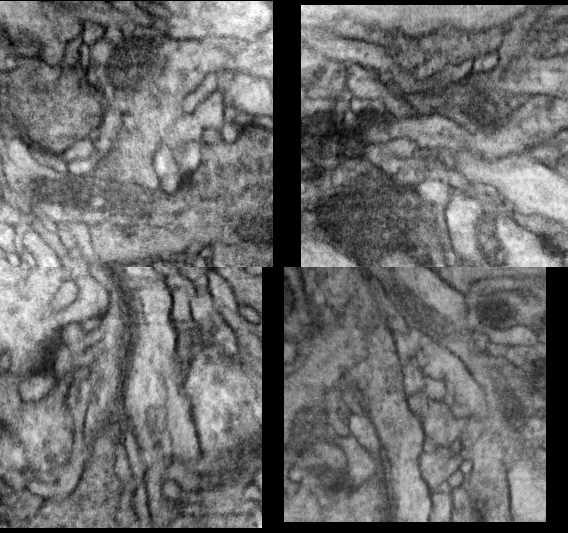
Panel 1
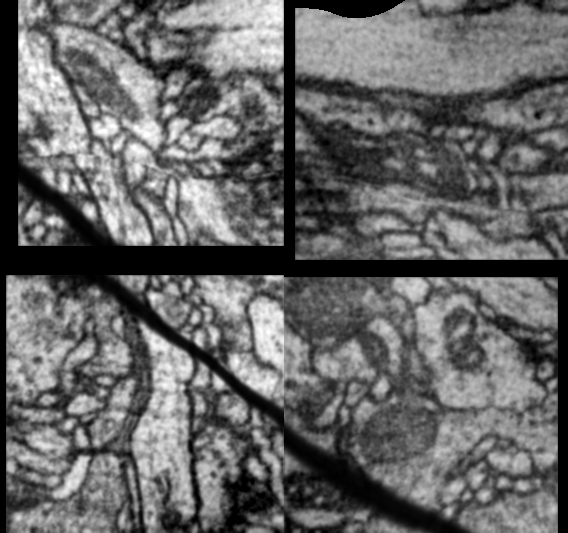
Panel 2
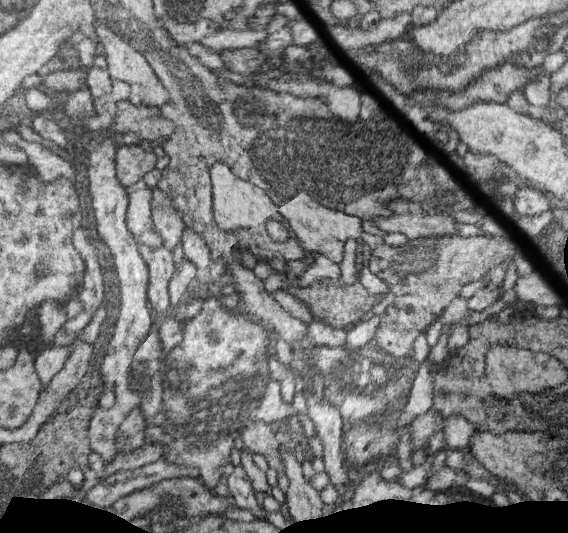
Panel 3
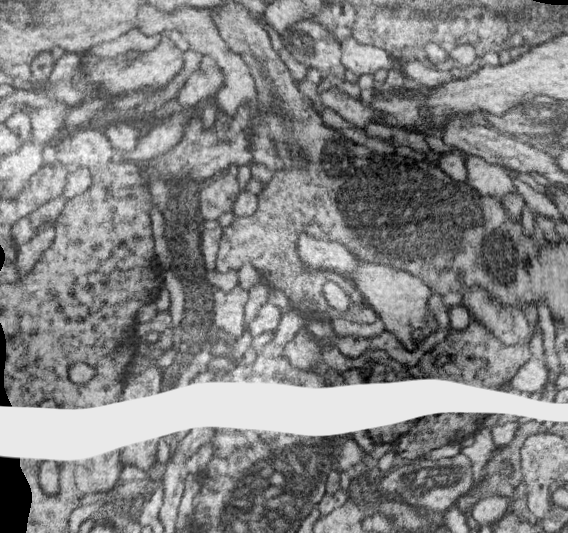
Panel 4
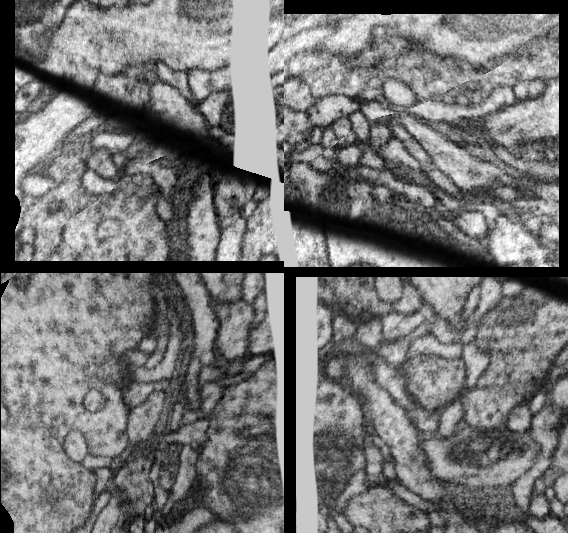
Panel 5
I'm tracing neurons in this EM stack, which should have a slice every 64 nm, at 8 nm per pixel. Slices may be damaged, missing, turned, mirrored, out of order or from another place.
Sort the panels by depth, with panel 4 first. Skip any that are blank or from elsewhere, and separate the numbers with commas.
4, 5, 3, 1, 2

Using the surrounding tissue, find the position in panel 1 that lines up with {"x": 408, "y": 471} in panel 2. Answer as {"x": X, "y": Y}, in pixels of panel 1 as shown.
{"x": 152, "y": 101}

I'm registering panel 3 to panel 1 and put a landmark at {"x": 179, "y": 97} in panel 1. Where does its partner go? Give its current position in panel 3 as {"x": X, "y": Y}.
{"x": 461, "y": 285}

